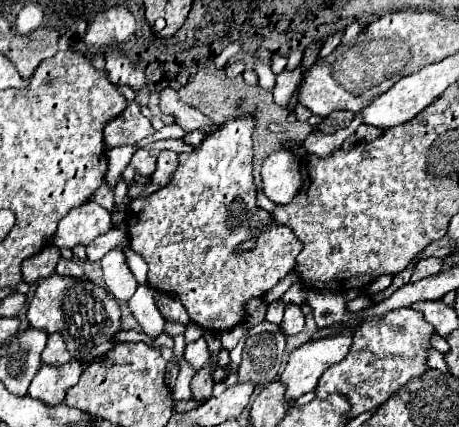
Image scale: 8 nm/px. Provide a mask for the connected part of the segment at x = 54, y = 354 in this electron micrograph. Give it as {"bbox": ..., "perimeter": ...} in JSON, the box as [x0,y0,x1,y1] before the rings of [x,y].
{"bbox":[42,334,72,366],"perimeter":[[[50,334],[48,344],[46,344],[44,352],[42,352],[42,360],[44,360],[46,364],[52,364],[52,366],[62,366],[62,364],[66,364],[70,358],[72,358],[72,356],[70,356],[70,352],[68,352],[68,348],[66,348],[66,344],[64,344],[64,338],[62,338],[60,334]]]}

